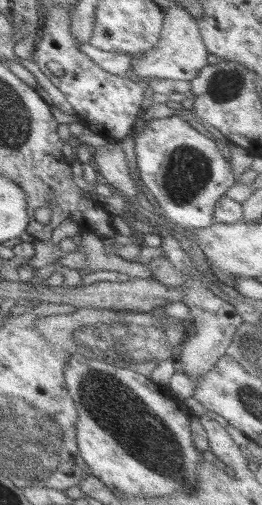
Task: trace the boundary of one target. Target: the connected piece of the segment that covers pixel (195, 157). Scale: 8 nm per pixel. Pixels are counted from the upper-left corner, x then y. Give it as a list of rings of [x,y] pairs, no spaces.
[[[178,114],[145,122],[143,131],[134,136],[134,154],[141,186],[143,185],[154,198],[163,217],[167,217],[173,223],[183,225],[184,229],[201,229],[211,224],[212,209],[235,181],[229,162],[215,147],[215,142],[190,127],[178,117]]]

